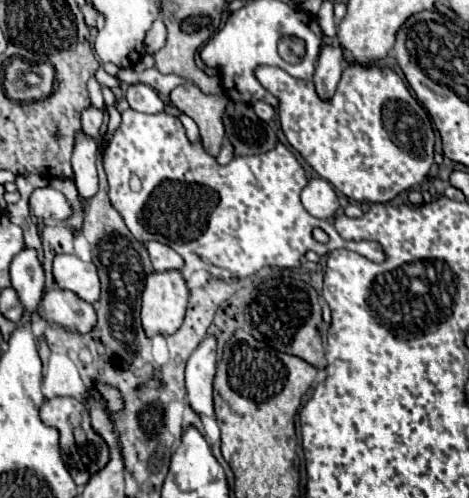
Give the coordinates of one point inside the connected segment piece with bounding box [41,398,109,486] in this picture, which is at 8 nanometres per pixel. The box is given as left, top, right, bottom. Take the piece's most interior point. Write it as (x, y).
(84, 453)

